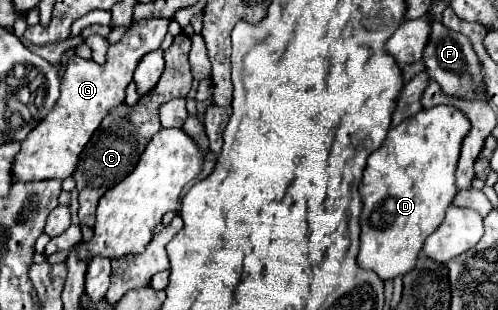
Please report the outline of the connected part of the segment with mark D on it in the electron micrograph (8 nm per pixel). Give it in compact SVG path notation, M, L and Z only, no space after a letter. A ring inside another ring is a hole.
M443 104L421 110L413 118L407 118L407 122L389 130L383 146L367 158L359 184L359 194L363 198L359 216L359 266L379 274L383 282L415 268L425 238L441 226L445 208L457 194L455 168L461 142L469 128L471 124L455 106ZM373 216L379 216L379 222L375 222Z

